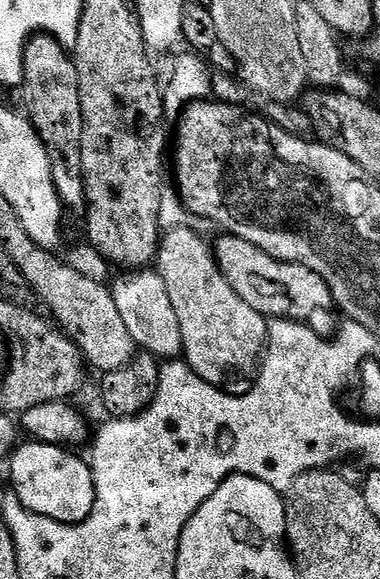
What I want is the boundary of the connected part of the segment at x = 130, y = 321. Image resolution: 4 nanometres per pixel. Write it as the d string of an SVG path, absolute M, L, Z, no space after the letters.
M136 270L132 276L124 276L117 284L111 285L114 302L118 302L118 310L130 329L130 334L143 351L152 353L157 358L176 358L183 353L184 338L178 310L174 310L174 302L170 300L170 290L166 290L166 282L156 270Z

